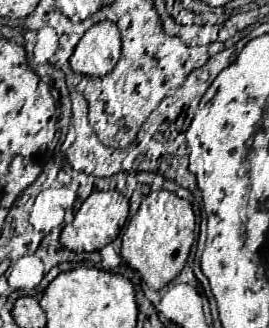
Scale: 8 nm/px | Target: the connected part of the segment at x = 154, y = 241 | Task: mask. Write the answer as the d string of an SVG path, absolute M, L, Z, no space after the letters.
M152 191L140 203L136 215L128 221L128 227L122 235L122 259L136 271L150 289L166 287L184 267L192 241L194 241L194 211L186 199L180 199L172 191Z

